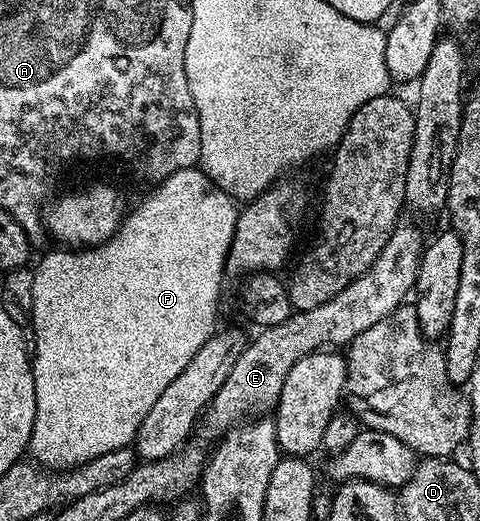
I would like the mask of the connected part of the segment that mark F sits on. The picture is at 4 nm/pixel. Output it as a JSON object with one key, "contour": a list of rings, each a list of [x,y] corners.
{"contour":[[[200,168],[177,170],[172,172],[163,182],[157,183],[155,194],[150,194],[134,211],[125,215],[117,233],[107,242],[89,248],[54,248],[33,267],[32,308],[29,325],[34,326],[32,334],[32,365],[34,367],[34,383],[36,384],[36,420],[32,424],[32,436],[28,454],[37,465],[51,471],[68,470],[88,460],[96,460],[96,456],[104,456],[104,452],[116,452],[116,448],[124,448],[133,443],[140,424],[144,424],[144,416],[148,416],[152,404],[164,393],[164,388],[188,368],[192,356],[200,352],[200,348],[216,333],[214,321],[218,318],[218,301],[222,298],[222,278],[227,277],[226,261],[232,248],[232,236],[236,232],[239,203],[229,198],[213,180]]]}

